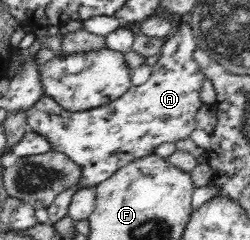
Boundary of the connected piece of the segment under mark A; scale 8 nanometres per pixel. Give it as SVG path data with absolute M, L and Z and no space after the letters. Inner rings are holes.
M184 20L175 31L172 30L172 36L163 42L156 64L150 67L147 82L130 87L128 92L117 100L88 111L69 112L44 94L39 102L27 111L27 123L31 130L48 137L52 150L64 152L82 167L80 186L60 192L52 204L46 207L53 223L67 213L71 196L80 188L93 189L118 168L122 168L123 164L154 153L152 148L162 142L188 138L192 130L198 128L196 113L207 105L200 99L205 78L194 62L193 52L196 47L192 27Z

